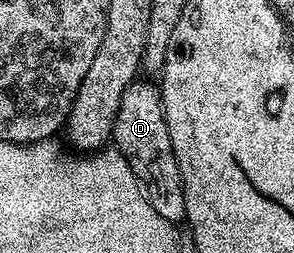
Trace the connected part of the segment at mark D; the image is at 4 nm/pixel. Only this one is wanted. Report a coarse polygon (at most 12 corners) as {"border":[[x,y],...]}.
{"border":[[132,81],[112,144],[151,207],[185,221],[161,90]]}

